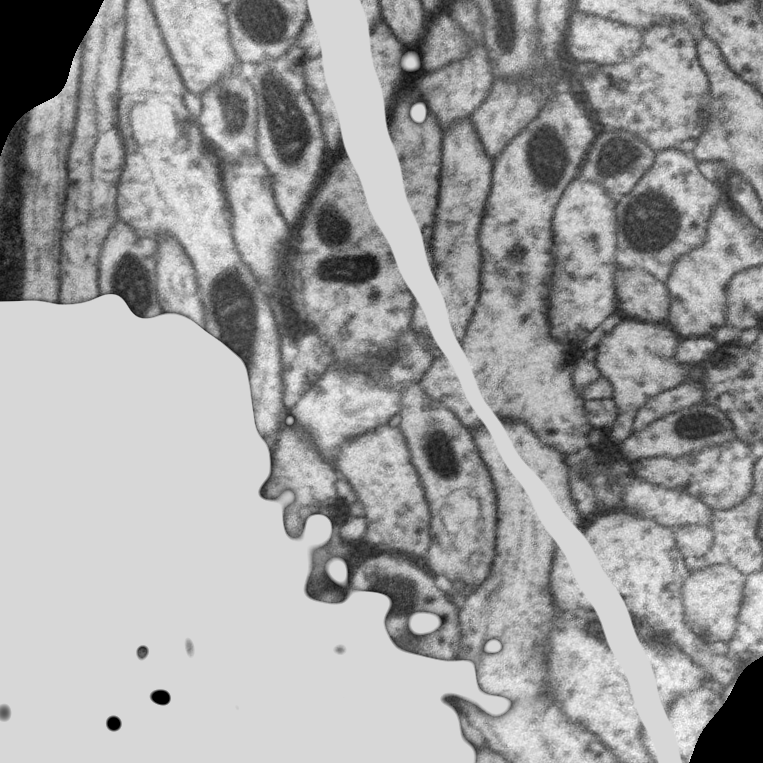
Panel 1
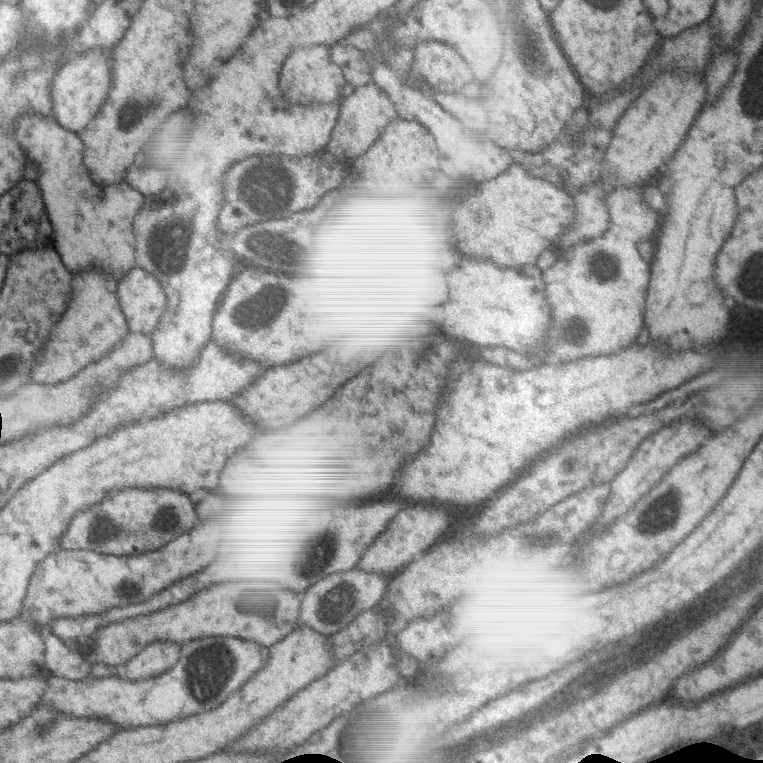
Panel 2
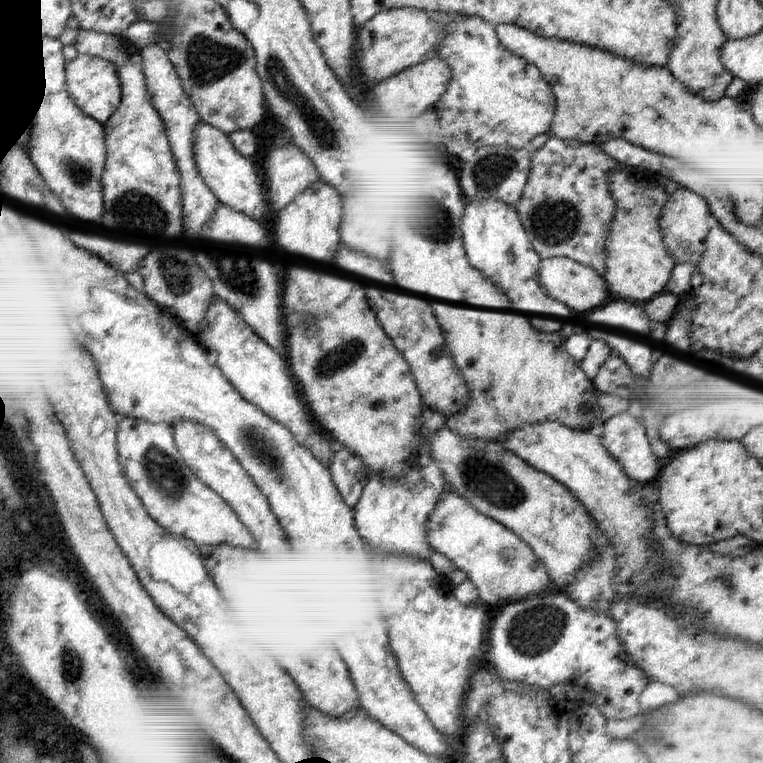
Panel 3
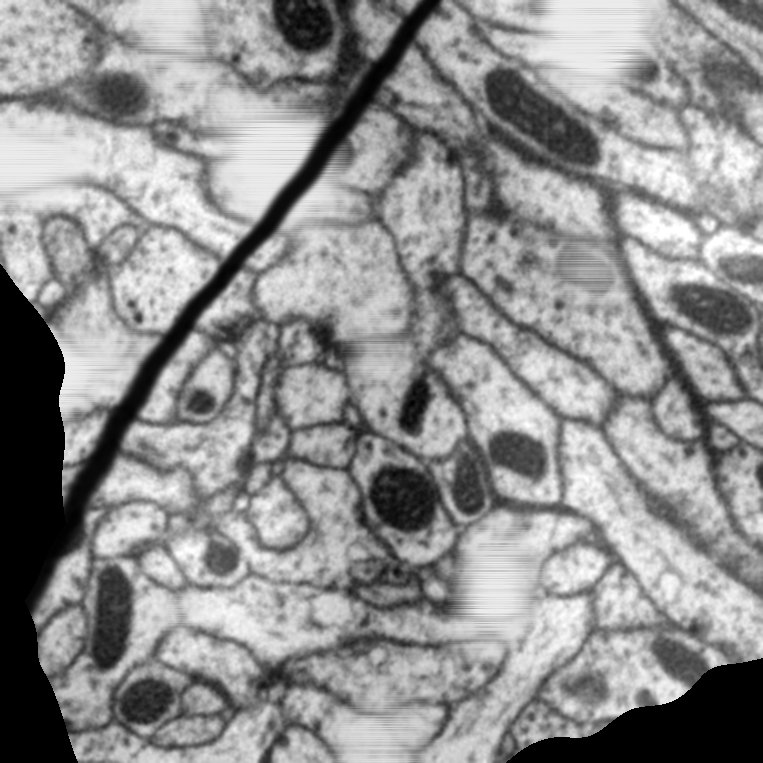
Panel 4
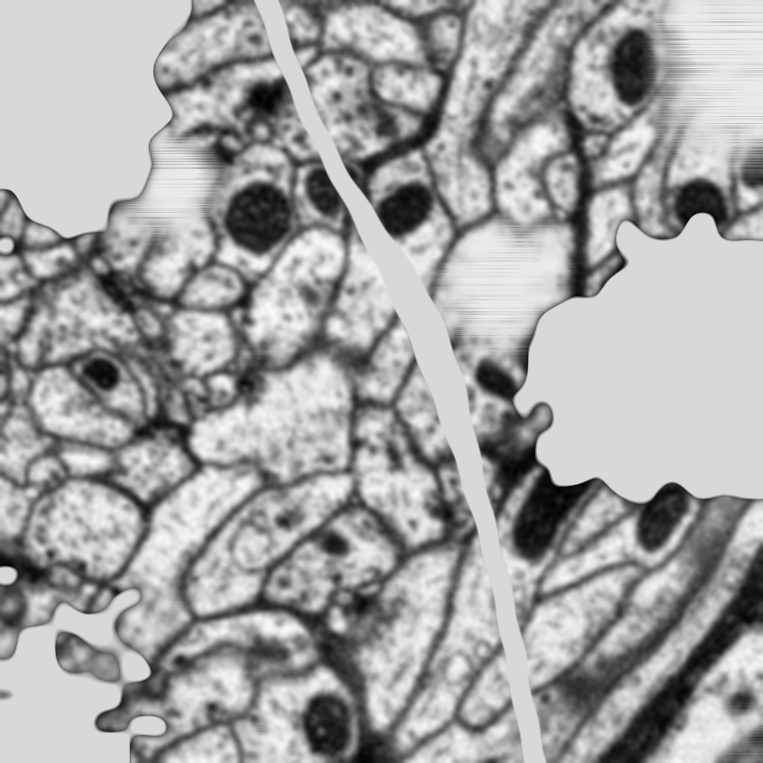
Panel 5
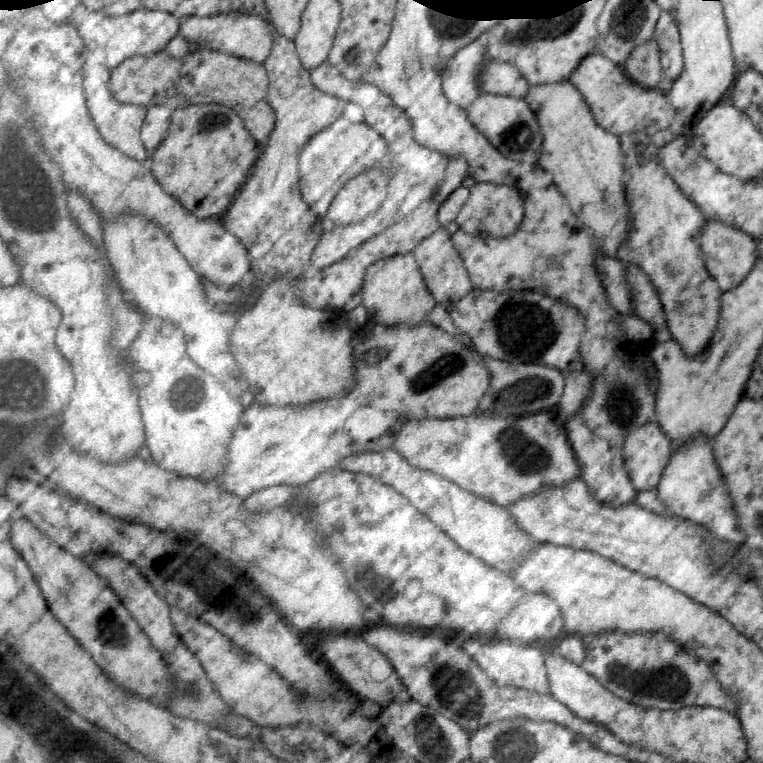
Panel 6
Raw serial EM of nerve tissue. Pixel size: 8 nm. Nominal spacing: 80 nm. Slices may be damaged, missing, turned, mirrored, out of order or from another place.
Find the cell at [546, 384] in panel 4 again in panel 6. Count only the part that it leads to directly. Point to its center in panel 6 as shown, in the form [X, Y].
[486, 531]

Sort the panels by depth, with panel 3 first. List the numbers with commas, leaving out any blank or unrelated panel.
3, 1, 5, 4, 6, 2

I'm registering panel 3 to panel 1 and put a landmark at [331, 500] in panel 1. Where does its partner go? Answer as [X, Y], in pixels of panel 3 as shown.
[434, 579]

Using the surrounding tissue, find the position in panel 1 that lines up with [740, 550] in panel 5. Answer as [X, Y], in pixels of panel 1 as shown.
[43, 284]

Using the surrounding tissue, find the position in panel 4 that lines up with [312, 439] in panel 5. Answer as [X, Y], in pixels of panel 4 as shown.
[365, 264]

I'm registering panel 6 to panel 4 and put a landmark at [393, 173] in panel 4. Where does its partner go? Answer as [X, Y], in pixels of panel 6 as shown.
[220, 439]

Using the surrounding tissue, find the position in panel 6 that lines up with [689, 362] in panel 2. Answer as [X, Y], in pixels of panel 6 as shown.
[98, 483]

